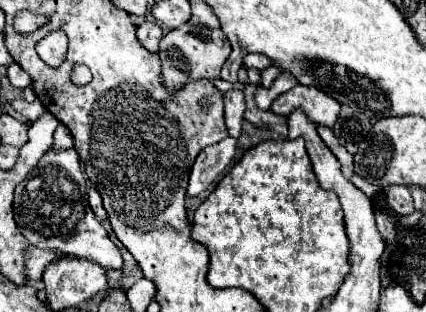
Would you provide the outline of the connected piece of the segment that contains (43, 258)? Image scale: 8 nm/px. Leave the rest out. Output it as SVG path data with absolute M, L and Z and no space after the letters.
M30 247L30 251L26 253L28 275L30 275L30 279L40 281L40 279L42 279L44 265L52 263L56 257L58 257L58 255L52 255L52 253L48 253L48 251L42 251L42 249L36 249L36 247Z

